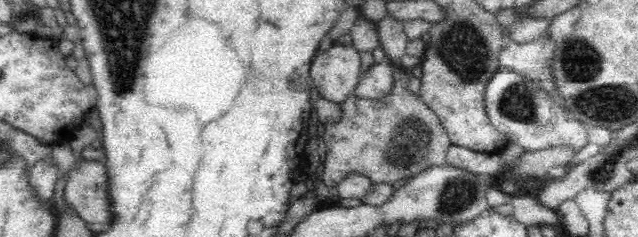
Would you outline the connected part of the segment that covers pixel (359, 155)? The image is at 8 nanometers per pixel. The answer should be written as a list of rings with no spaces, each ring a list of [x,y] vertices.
[[[389,61],[393,78],[392,88],[378,100],[346,97],[340,106],[340,120],[330,120],[324,125],[326,160],[321,181],[336,186],[350,172],[366,174],[376,182],[394,184],[412,178],[432,166],[441,166],[451,146],[440,117],[422,97],[410,90],[411,71]]]

